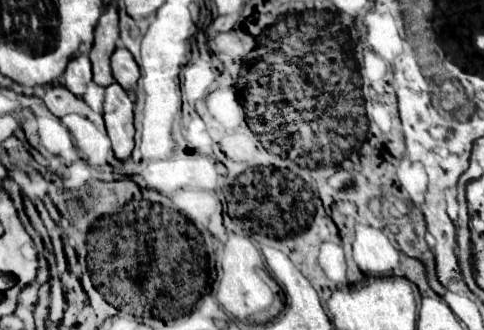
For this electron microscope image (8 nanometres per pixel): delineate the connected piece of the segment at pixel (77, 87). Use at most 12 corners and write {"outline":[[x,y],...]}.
{"outline":[[88,55],[74,57],[64,71],[74,95],[86,93],[92,79]]}

